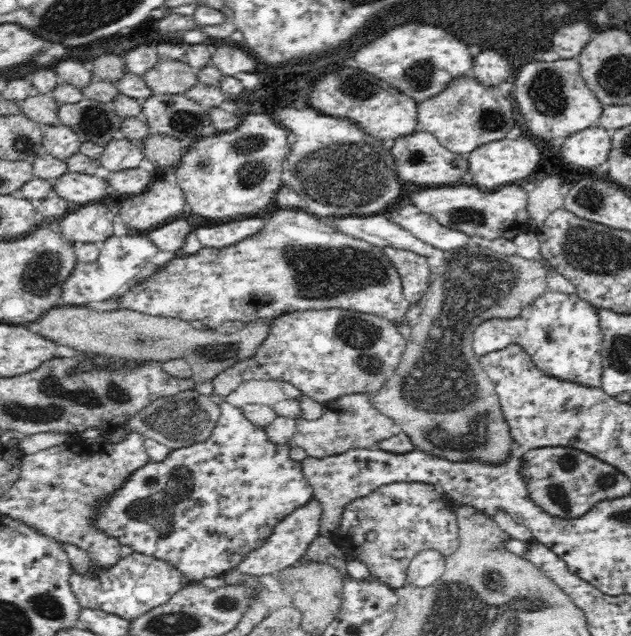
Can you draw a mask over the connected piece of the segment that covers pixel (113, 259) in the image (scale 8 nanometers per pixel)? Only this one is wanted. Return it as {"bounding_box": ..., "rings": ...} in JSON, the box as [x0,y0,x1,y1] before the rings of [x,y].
{"bounding_box":[60,235,158,306],"rings":[[[111,235],[103,241],[99,257],[95,262],[84,263],[77,261],[71,276],[62,284],[62,295],[60,305],[84,306],[92,300],[117,299],[128,291],[151,272],[155,272],[158,267],[152,264],[153,256],[157,254],[157,245],[146,236]]]}

